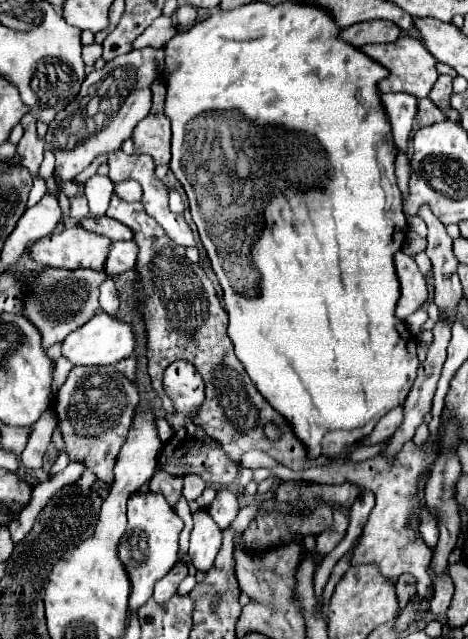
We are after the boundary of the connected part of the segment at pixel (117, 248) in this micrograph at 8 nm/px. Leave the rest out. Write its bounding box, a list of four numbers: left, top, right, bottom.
[105,239,139,275]

